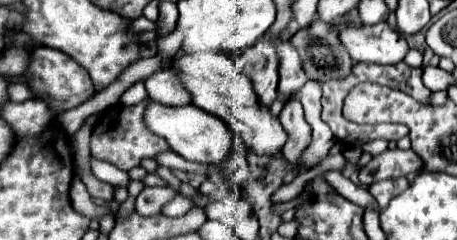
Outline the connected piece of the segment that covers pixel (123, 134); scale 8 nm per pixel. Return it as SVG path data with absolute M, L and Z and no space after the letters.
M150 98L142 100L136 106L122 106L116 104L110 110L106 110L100 118L100 122L94 126L92 130L92 138L90 138L90 152L92 158L96 160L104 160L110 162L114 166L118 166L120 170L132 170L136 166L140 166L140 162L144 158L156 158L160 152L170 150L170 146L166 146L164 138L158 138L156 134L152 134L150 130L146 130L146 124L142 122L146 106L148 106Z

